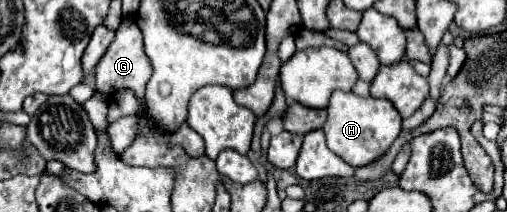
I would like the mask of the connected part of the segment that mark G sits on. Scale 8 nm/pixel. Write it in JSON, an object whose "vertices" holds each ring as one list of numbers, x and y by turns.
{"vertices":[[132,16,122,18,114,42,110,44,110,48,106,50,106,54,102,56,102,60,96,66,96,76,94,76,94,90,110,94,112,90,120,90,120,88,130,88,134,90,134,94,138,98,142,98,146,80,150,78,150,60,146,60,144,54,144,44,142,44,142,32,136,24,136,20]]}

